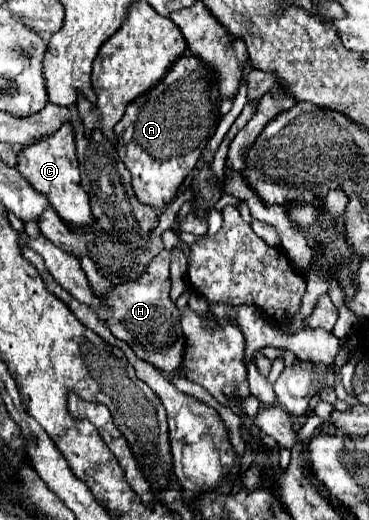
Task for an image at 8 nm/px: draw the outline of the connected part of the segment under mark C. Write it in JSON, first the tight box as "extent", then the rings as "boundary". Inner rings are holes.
{"extent":[16,123,94,229],"boundary":[[[66,123],[56,133],[52,133],[48,139],[22,149],[18,153],[16,169],[22,173],[22,177],[28,177],[28,183],[38,193],[44,193],[48,197],[50,205],[64,219],[66,225],[70,225],[72,229],[82,229],[82,227],[90,227],[94,223],[88,193],[80,185],[80,171],[78,171],[72,125]]]}

